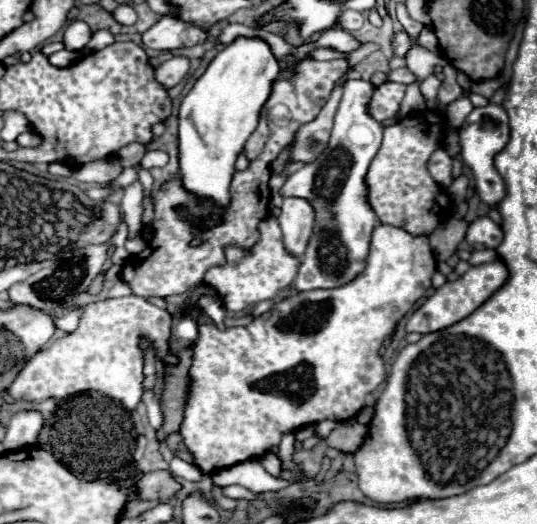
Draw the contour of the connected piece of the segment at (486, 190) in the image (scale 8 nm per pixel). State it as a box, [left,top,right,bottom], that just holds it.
[459,104,509,208]

